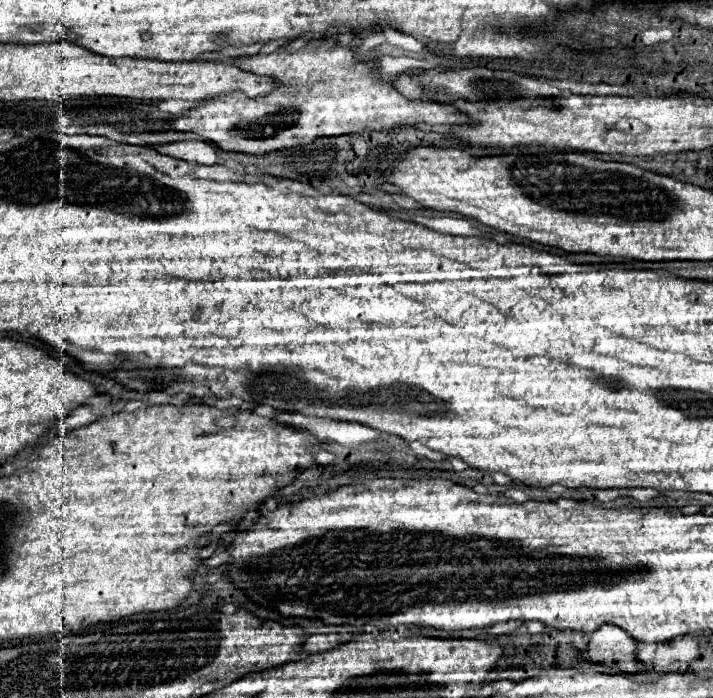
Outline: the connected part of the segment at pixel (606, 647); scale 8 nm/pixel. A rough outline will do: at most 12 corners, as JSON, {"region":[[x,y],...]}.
{"region":[[604,624],[588,636],[578,660],[630,664],[638,670],[636,640]]}

